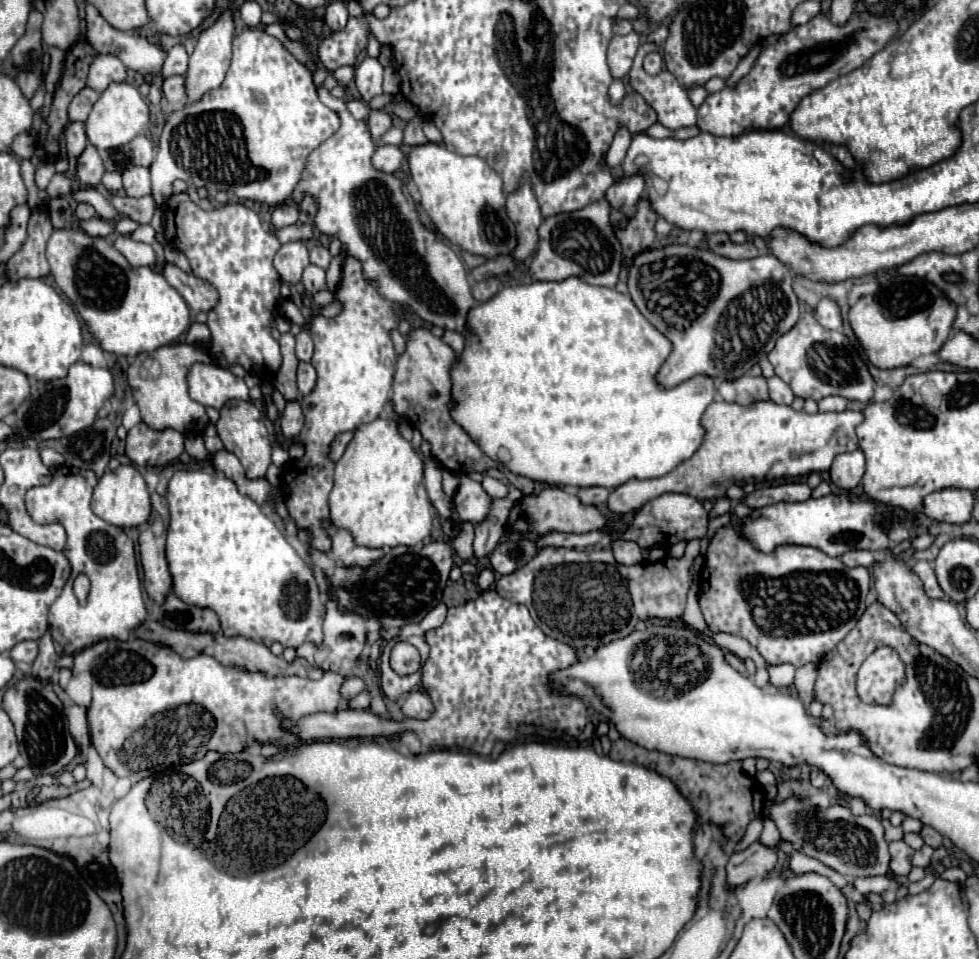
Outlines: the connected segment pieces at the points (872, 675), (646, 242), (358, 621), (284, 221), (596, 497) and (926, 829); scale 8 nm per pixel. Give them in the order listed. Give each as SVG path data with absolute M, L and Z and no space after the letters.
M877 648L857 674L857 694L867 704L889 704L893 688L901 684L905 666L891 648Z
M647 200L639 202L637 214L633 218L629 218L627 228L625 230L615 230L617 238L621 240L623 252L627 258L633 258L637 254L641 254L643 250L655 246L655 222L657 222L657 214L649 208Z
M327 602L325 616L325 640L321 650L327 650L321 662L323 670L337 672L341 676L351 676L353 662L365 646L365 620L357 614L343 614L337 610L337 602Z
M283 202L279 206L275 206L273 214L271 214L271 222L275 228L283 228L289 224L295 224L299 218L299 208L293 202Z
M579 488L577 492L581 504L589 504L589 506L603 506L607 502L607 496L609 496L607 488Z
M923 826L921 838L923 838L925 844L929 844L931 848L939 848L939 846L941 846L941 840L943 840L943 836L941 836L937 830L933 830L931 826Z

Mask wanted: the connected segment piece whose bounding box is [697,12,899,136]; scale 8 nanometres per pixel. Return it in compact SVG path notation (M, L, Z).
M819 12L807 24L795 26L783 34L777 44L767 46L747 76L737 84L727 86L717 94L709 94L697 108L697 126L713 136L739 136L749 130L779 130L789 122L789 114L803 96L865 64L891 42L897 30L899 24L891 16L859 12L843 26L837 26L827 14Z

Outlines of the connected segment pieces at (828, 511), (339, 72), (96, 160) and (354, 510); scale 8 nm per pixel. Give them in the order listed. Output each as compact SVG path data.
M829 494L805 502L777 502L753 510L741 524L741 536L745 536L759 552L773 552L781 544L813 546L829 556L841 556L853 548L879 552L889 548L891 542L887 534L873 524L873 514L875 504L871 500L849 502L845 494Z
M341 66L341 68L337 68L337 70L333 72L333 76L335 76L343 86L347 86L347 84L353 80L353 74L355 74L355 66Z
M87 144L85 152L77 158L77 176L85 186L95 186L105 174L103 160L93 144Z
M377 418L355 430L355 436L349 442L345 454L335 464L335 484L329 494L329 508L333 526L349 530L357 546L367 548L385 548L399 544L415 546L431 534L433 506L431 500L427 498L423 484L423 460L413 450L413 446L401 438L395 420Z

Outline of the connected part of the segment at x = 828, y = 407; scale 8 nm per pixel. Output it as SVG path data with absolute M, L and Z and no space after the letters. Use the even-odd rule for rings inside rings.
M827 396L819 402L819 412L843 412L847 400L841 396Z

